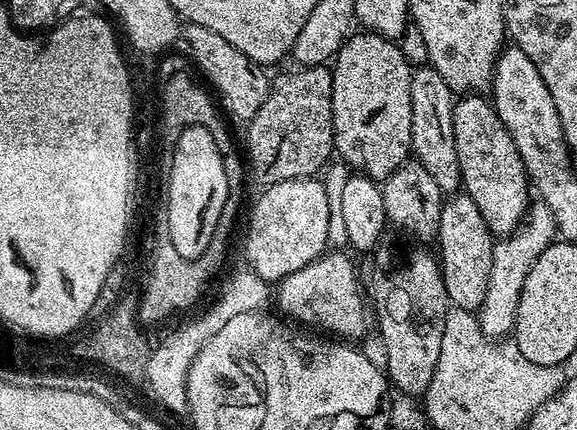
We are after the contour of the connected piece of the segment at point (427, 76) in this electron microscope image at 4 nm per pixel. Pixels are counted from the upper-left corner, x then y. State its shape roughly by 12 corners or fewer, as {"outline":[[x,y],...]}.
{"outline":[[431,65],[410,81],[412,155],[461,190],[454,93]]}

